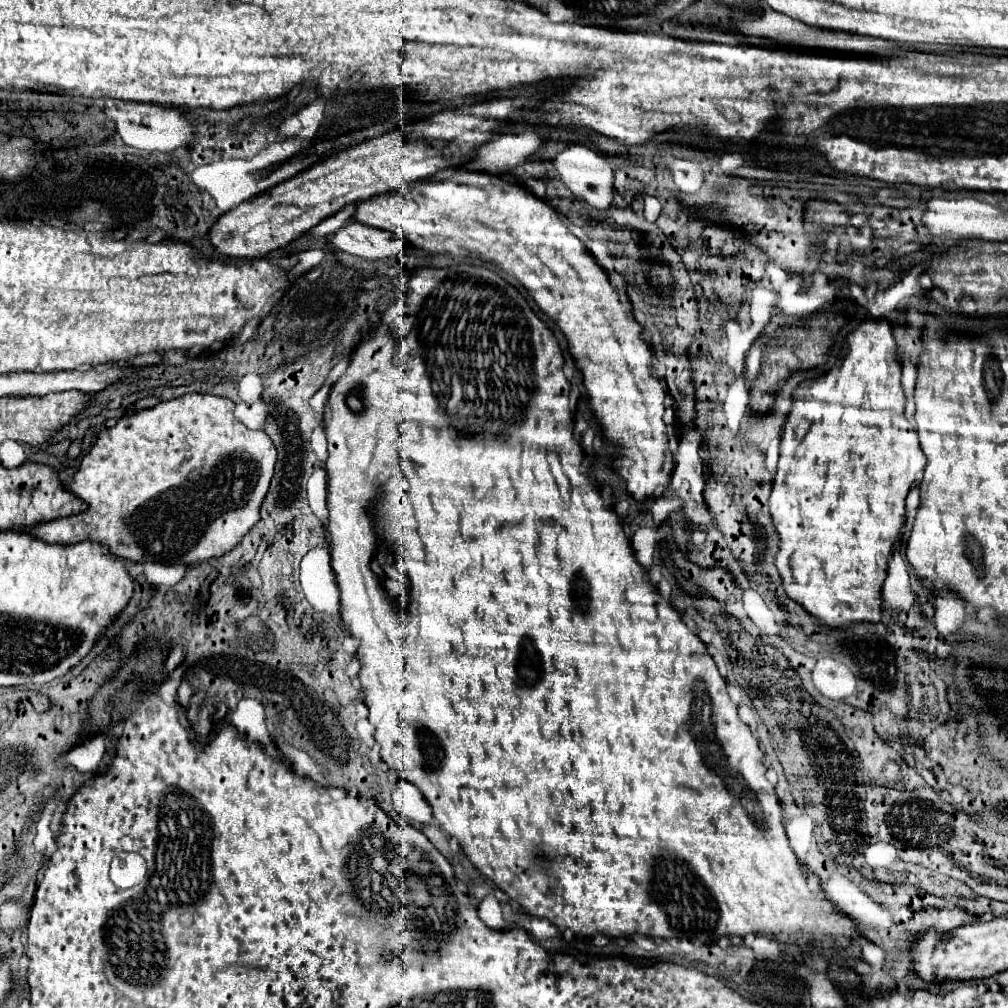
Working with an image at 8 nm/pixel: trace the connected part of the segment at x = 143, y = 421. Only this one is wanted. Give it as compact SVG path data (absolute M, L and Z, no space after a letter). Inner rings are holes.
M183 395L171 401L163 401L151 409L143 409L143 411L135 411L131 415L125 415L117 421L115 427L103 429L97 435L95 445L91 447L91 451L83 457L75 477L65 485L67 491L71 491L75 497L79 497L87 509L83 513L75 513L69 517L59 517L53 521L45 521L45 523L37 523L33 527L27 529L29 535L33 535L35 539L43 539L45 543L61 543L61 545L71 545L71 543L81 543L81 541L93 541L99 545L109 547L111 555L121 557L125 561L135 561L135 563L169 563L169 565L195 565L195 563L203 563L207 559L213 557L221 557L225 553L229 553L243 537L245 533L259 521L259 505L269 489L269 481L273 477L273 467L275 467L275 459L277 459L277 449L273 445L273 441L269 439L269 435L265 431L253 431L249 427L245 427L243 423L239 423L233 417L233 409L235 403L231 399L225 397L217 397L217 395Z

